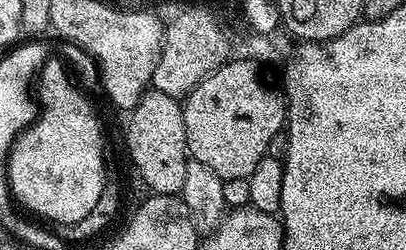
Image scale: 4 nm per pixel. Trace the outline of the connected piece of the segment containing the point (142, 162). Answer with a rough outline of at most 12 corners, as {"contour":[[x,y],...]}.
{"contour":[[147,90],[126,148],[159,196],[181,193],[188,149],[179,97]]}

